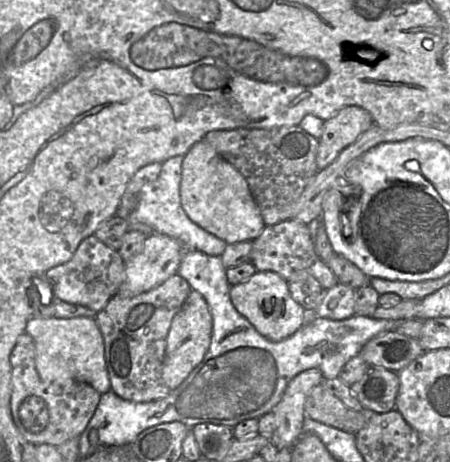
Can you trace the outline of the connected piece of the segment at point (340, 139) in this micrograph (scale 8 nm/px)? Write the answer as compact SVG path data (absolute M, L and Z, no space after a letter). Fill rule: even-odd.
M357 106L345 107L326 120L316 155L318 171L332 164L344 149L373 125L371 114Z

